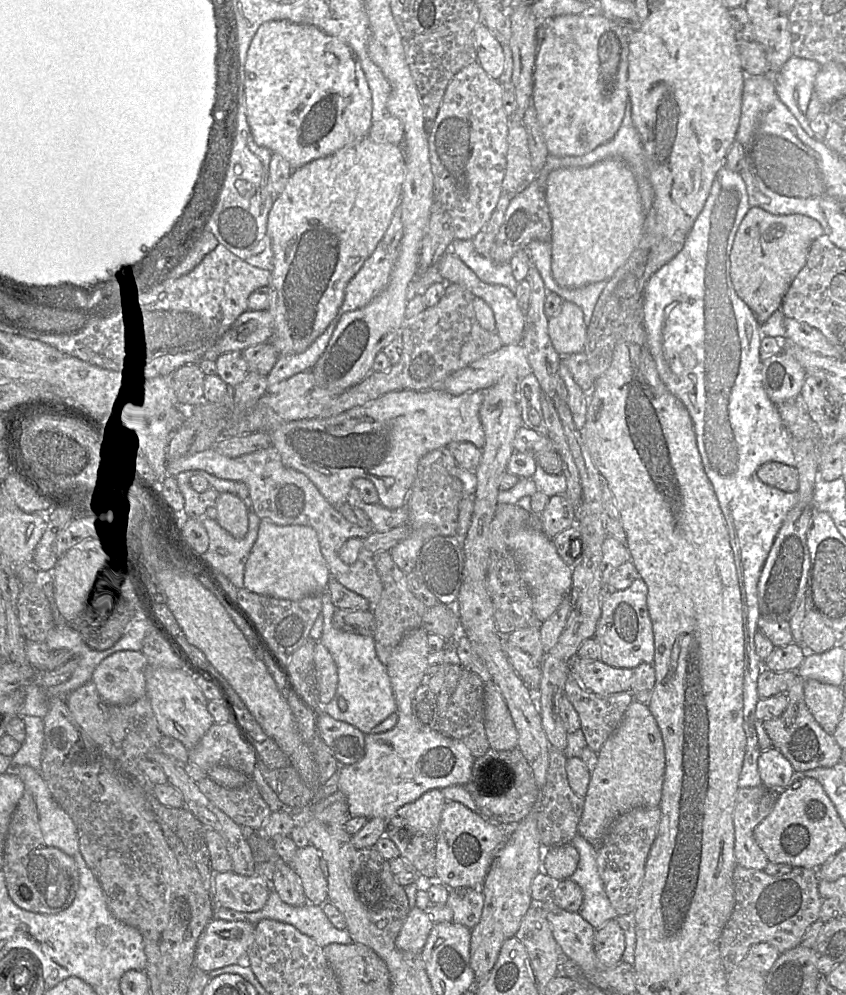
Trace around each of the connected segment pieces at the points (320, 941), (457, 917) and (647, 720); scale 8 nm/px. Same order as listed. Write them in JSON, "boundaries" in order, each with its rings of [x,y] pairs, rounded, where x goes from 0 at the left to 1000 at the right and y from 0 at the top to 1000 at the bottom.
{"boundaries":[[[[319,887],[319,896],[318,896],[317,905],[314,907],[314,910],[309,915],[303,916],[303,917],[281,917],[281,916],[274,915],[274,914],[262,912],[260,910],[253,910],[252,923],[266,925],[266,926],[287,926],[287,927],[293,927],[298,930],[303,930],[306,926],[309,926],[311,924],[320,924],[320,925],[325,925],[329,927],[339,928],[339,929],[343,929],[346,932],[349,932],[356,938],[369,943],[378,952],[384,952],[391,948],[414,949],[417,947],[410,934],[397,933],[390,927],[390,925],[388,924],[385,919],[382,917],[379,911],[370,910],[366,908],[362,908],[361,910],[353,911],[353,912],[340,910],[340,909],[336,908],[332,905],[332,903],[330,902],[329,897],[323,892],[320,892],[320,887]]],[[[569,892],[532,893],[527,909],[535,917],[534,927],[558,934],[570,920],[572,899]]],[[[748,704],[738,720],[707,755],[707,766],[699,776],[695,795],[690,801],[689,817],[683,828],[683,838],[702,851],[708,851],[723,826],[749,812],[780,811],[786,778],[786,756],[781,734],[765,708]]]]}

